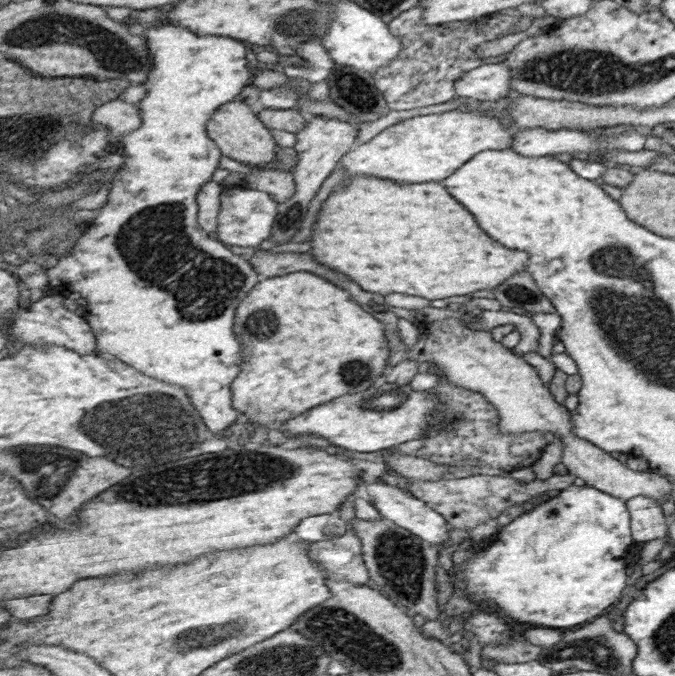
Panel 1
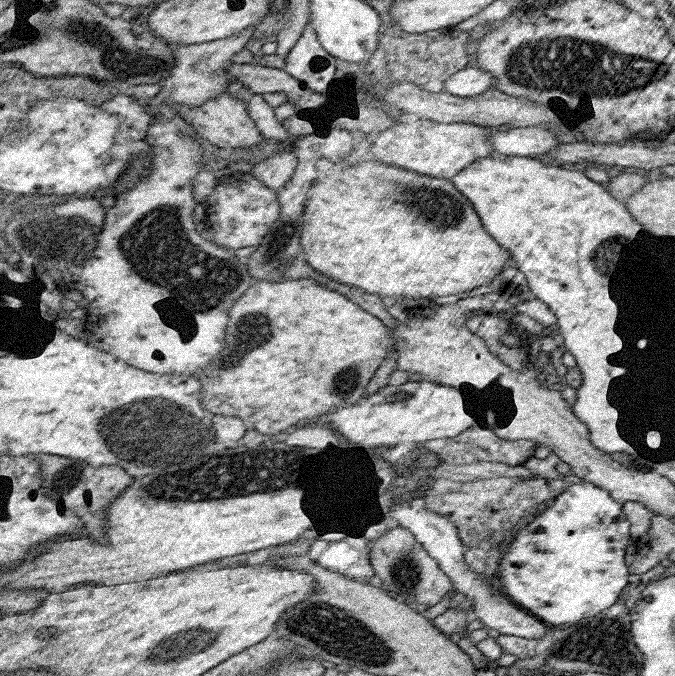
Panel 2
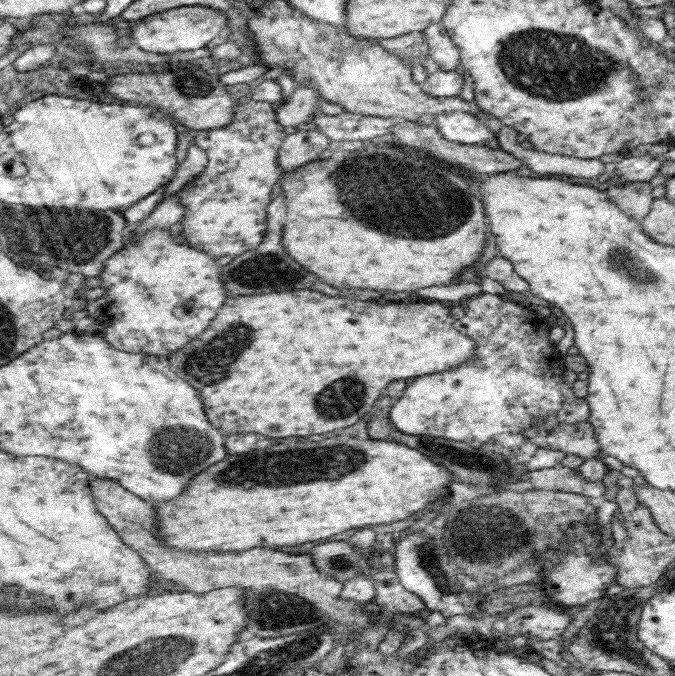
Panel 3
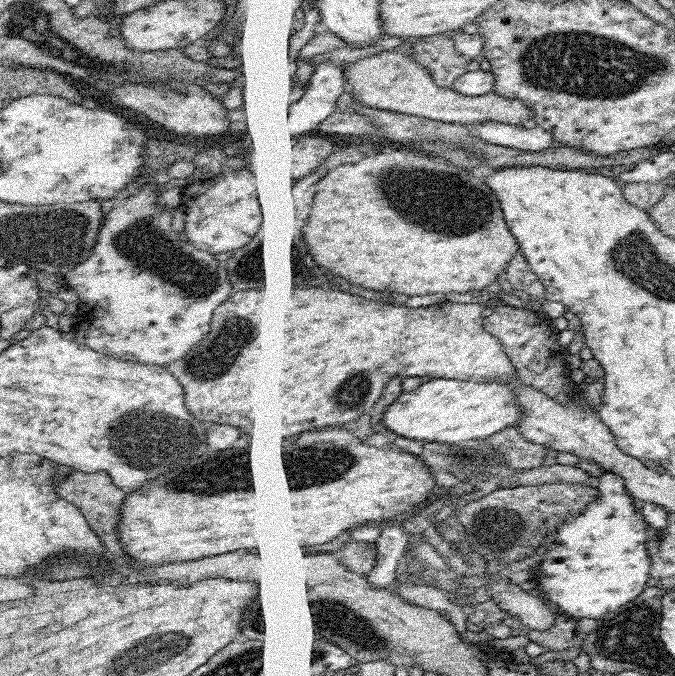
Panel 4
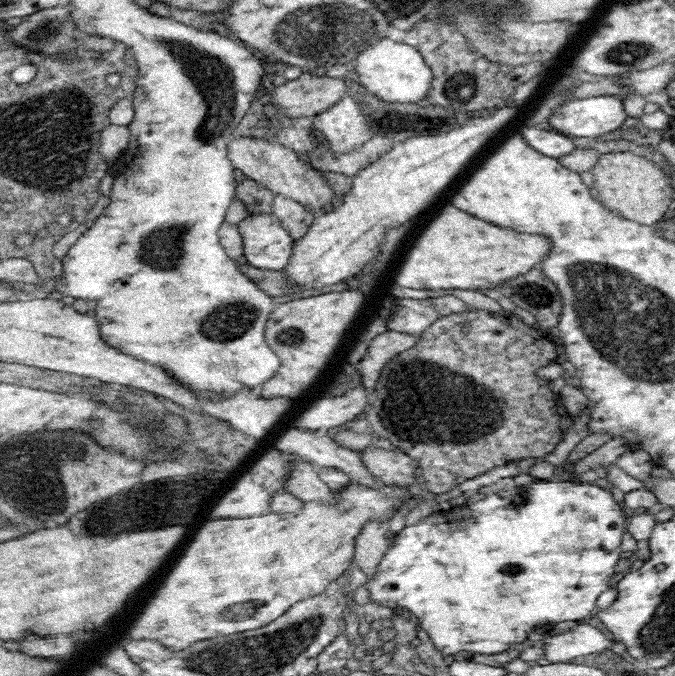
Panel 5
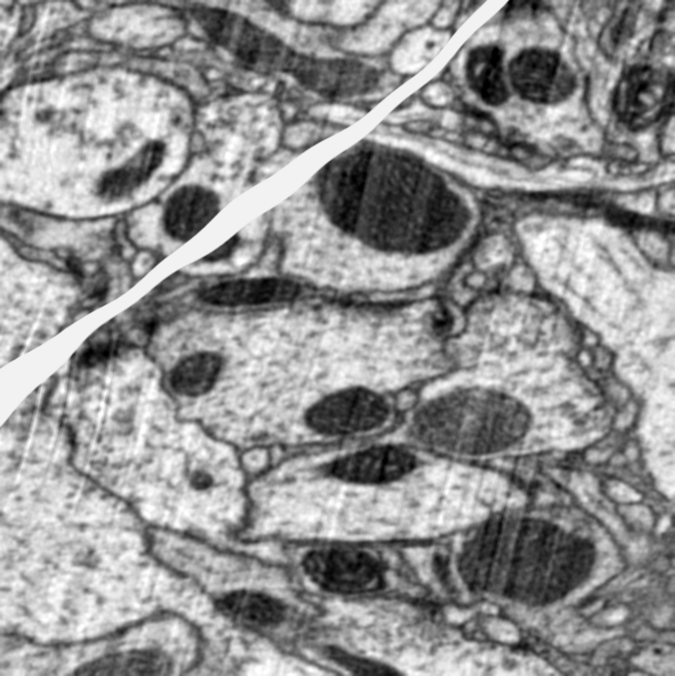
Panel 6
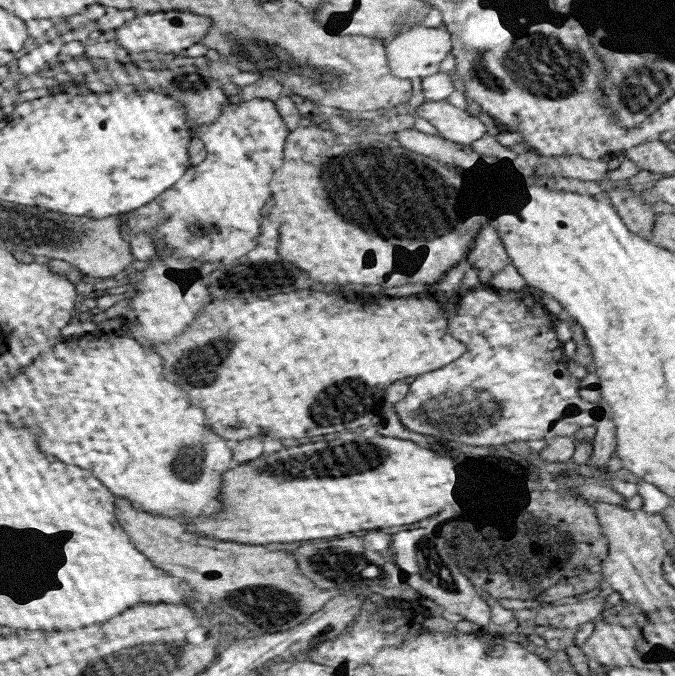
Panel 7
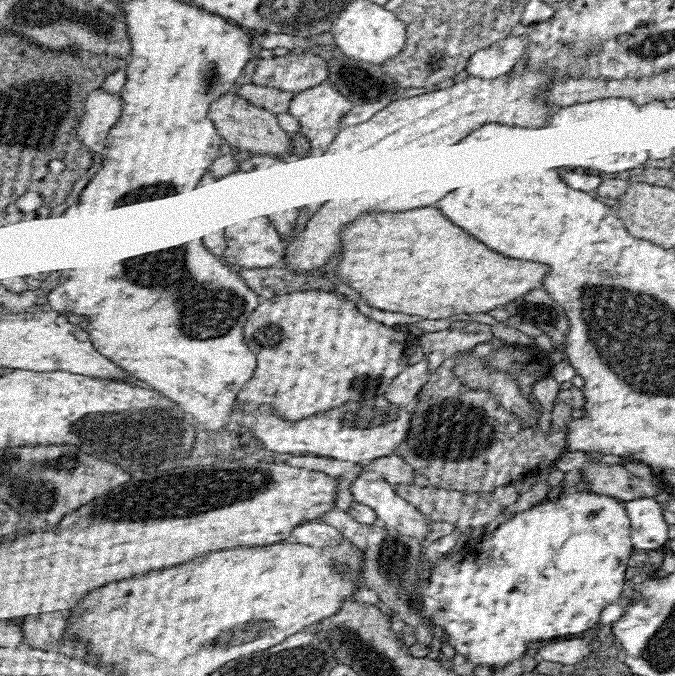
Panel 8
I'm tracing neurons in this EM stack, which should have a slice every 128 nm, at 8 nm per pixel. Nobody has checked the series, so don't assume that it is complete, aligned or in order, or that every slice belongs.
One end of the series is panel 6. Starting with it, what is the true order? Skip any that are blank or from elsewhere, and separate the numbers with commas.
6, 7, 3, 4, 2, 1, 8, 5

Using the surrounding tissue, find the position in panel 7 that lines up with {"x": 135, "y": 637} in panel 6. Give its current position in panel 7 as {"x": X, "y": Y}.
{"x": 132, "y": 633}

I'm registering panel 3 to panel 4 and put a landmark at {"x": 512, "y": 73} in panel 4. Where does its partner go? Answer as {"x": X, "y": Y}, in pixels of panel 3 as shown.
{"x": 491, "y": 73}

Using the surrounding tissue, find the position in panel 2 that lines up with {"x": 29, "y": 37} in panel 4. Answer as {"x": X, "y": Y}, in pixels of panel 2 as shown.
{"x": 49, "y": 37}

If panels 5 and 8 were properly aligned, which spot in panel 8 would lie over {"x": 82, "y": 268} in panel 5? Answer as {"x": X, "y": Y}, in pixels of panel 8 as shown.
{"x": 76, "y": 282}

